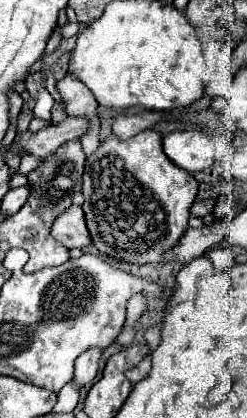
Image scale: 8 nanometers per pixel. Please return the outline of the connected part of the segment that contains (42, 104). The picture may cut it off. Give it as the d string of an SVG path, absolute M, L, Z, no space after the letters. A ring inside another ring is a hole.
M40 89L38 99L36 99L36 107L32 111L34 117L42 119L42 121L46 121L46 125L50 125L50 109L52 109L52 105L54 105L52 95L46 89Z

